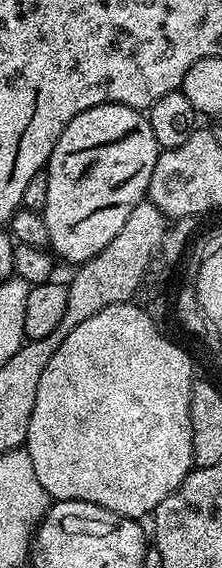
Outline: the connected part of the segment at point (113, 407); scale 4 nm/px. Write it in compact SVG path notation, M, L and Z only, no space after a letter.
M138 303L114 304L93 318L85 318L81 326L69 333L69 338L57 346L57 354L49 358L49 366L41 373L41 383L37 385L37 402L33 402L33 418L29 418L29 434L25 451L33 458L33 471L41 481L41 486L51 495L52 501L80 500L93 506L101 506L118 516L126 516L129 520L139 520L143 516L150 517L155 508L173 490L181 486L183 479L191 473L195 464L193 454L193 430L191 429L191 356L179 344L174 344L167 336L159 333L159 328L146 316L144 309Z

